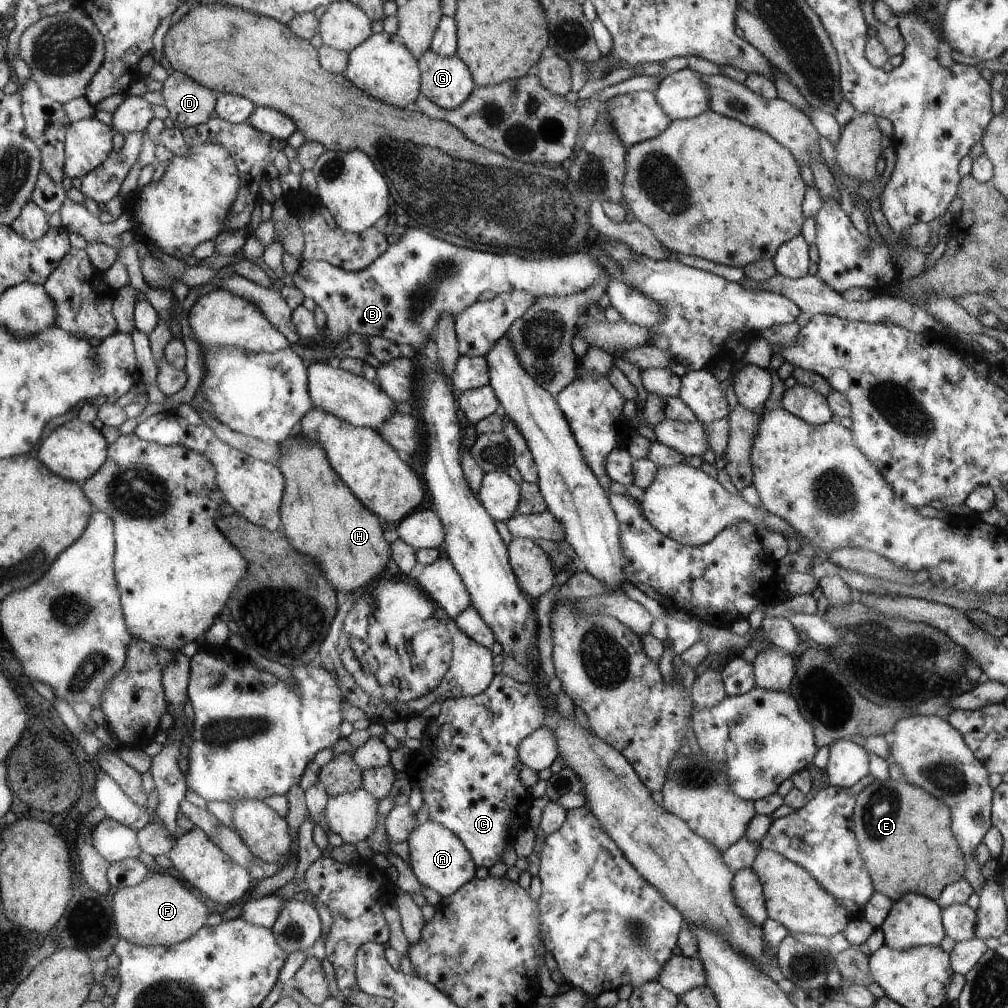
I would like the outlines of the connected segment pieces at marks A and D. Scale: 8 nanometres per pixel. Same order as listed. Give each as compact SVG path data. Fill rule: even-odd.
M434 819L416 825L406 840L409 846L409 866L424 887L434 889L441 897L450 897L462 885L475 878L477 866L466 844L455 831L451 831Z
M173 71L163 81L162 96L176 128L198 126L206 122L217 106L216 92L197 83L180 71Z

